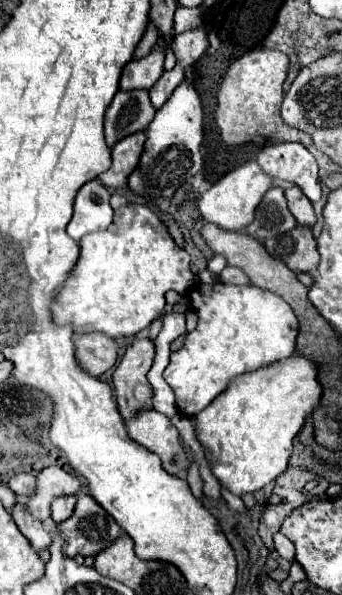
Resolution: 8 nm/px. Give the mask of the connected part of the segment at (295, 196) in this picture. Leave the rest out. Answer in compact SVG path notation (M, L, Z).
M293 186L287 190L287 204L291 214L297 218L297 224L301 226L313 226L315 224L315 212L309 202L309 198L299 190L299 186Z

